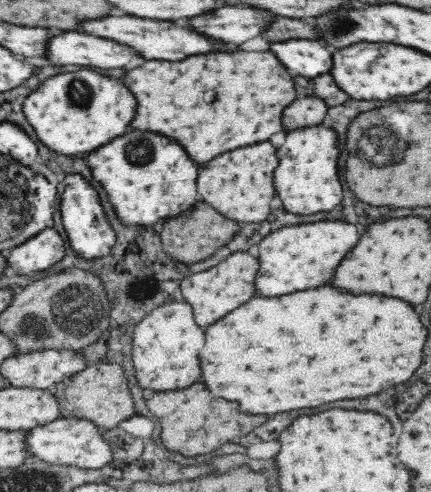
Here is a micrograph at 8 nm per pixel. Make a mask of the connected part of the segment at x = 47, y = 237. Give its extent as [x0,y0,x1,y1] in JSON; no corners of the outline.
[8,227,64,276]

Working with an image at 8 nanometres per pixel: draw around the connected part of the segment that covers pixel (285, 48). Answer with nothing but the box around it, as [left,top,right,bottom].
[268,40,332,78]

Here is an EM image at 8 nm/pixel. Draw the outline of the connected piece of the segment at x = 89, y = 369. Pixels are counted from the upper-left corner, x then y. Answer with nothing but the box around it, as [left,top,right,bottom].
[52,363,134,431]

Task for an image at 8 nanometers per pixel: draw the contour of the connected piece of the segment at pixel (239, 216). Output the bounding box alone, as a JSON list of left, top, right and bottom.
[198,142,276,222]

